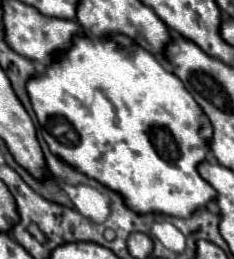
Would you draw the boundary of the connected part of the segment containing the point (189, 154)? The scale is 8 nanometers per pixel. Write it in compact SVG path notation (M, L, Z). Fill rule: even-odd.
M77 36L73 46L61 54L55 64L27 82L27 92L39 126L45 130L41 134L49 150L81 174L121 194L133 212L189 218L195 210L205 208L217 198L213 186L207 184L197 170L197 166L207 160L209 140L213 136L209 118L185 90L183 82L133 40L125 36L111 36L107 40Z

